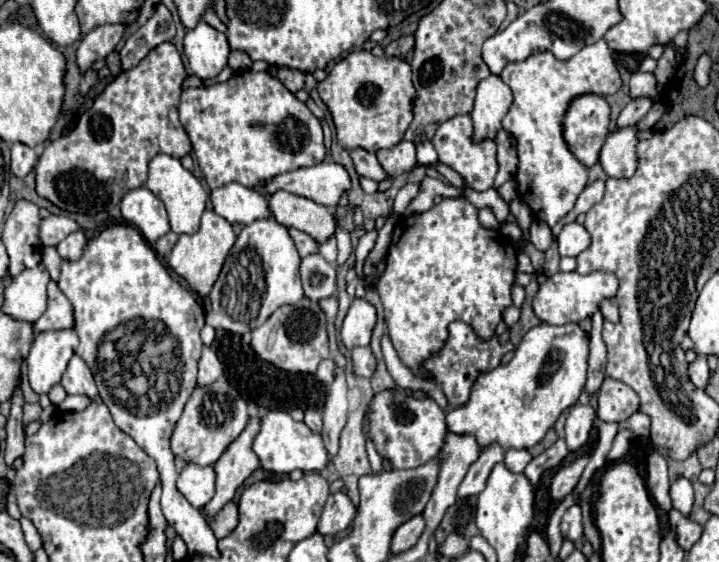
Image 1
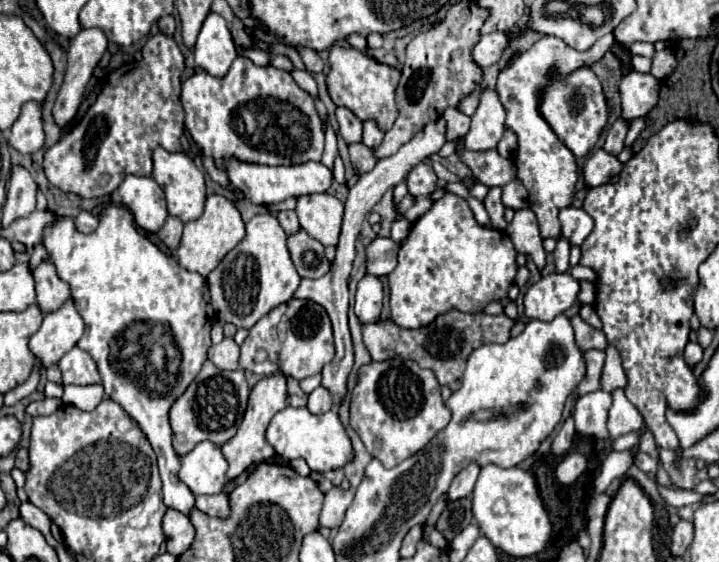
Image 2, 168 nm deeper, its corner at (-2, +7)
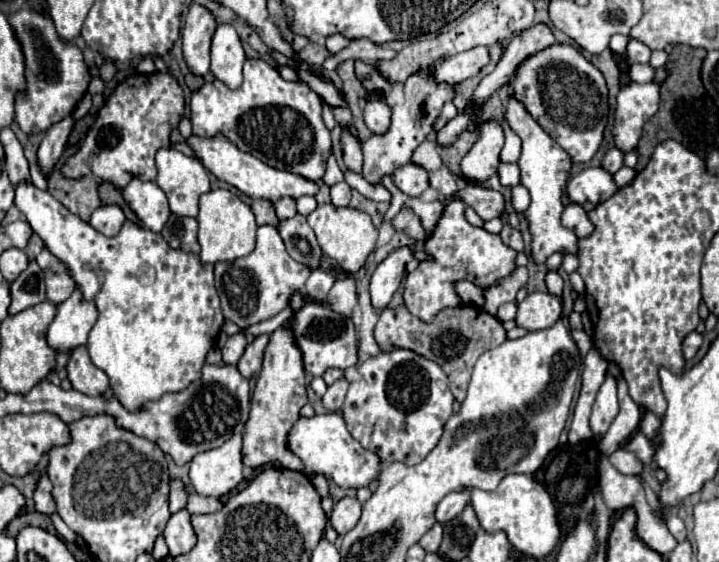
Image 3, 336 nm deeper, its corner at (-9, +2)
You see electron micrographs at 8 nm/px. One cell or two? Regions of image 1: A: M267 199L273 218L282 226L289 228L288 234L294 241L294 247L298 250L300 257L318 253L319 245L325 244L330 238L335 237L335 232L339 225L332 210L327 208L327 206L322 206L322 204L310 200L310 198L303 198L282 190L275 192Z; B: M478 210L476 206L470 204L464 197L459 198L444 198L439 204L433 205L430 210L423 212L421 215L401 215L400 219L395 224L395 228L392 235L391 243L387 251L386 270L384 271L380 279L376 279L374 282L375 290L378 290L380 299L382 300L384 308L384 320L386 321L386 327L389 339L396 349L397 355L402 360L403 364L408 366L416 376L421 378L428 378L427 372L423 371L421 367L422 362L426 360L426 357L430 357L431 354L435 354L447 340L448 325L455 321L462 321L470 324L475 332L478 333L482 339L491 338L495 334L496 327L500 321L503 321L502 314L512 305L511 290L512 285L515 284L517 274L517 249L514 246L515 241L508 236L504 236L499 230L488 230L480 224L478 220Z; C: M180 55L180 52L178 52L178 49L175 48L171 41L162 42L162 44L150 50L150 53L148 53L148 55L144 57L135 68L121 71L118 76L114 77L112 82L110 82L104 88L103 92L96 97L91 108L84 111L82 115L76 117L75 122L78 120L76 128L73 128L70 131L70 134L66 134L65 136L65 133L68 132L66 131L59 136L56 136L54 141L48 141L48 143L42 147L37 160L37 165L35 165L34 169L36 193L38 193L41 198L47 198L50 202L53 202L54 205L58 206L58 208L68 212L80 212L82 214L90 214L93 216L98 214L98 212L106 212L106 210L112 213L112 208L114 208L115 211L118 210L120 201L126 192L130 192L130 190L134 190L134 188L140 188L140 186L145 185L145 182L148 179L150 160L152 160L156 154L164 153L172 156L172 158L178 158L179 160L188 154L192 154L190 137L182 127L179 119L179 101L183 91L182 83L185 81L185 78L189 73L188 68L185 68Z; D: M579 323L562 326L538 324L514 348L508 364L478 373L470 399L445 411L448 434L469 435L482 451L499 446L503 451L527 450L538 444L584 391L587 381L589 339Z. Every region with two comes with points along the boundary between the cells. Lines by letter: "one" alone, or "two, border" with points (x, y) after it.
A: two, border (289, 229), (296, 227), (305, 231), (318, 245)
B: one
C: one
D: one

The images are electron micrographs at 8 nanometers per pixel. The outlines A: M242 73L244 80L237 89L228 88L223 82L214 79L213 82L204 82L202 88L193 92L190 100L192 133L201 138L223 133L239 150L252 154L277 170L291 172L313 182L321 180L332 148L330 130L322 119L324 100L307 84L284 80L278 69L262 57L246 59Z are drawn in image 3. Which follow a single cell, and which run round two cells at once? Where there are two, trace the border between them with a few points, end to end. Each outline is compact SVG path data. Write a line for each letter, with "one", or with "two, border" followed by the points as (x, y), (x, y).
A: one

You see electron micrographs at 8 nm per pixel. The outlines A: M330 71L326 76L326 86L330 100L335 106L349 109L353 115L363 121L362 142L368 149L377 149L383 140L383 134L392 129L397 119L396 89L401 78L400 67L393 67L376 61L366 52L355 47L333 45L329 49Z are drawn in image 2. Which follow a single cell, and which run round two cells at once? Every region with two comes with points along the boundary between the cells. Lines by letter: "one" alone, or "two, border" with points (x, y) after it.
A: two, border (363, 122), (371, 119), (383, 133)

